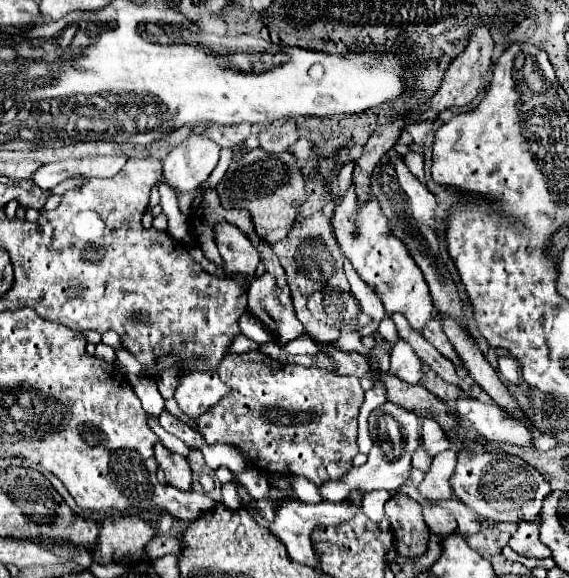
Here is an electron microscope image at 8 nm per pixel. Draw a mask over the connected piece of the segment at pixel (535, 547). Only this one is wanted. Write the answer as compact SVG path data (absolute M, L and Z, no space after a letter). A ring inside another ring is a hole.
M521 521L519 529L513 533L509 547L523 555L523 557L535 557L535 559L545 559L551 557L549 547L545 547L539 541L539 525L533 521Z

